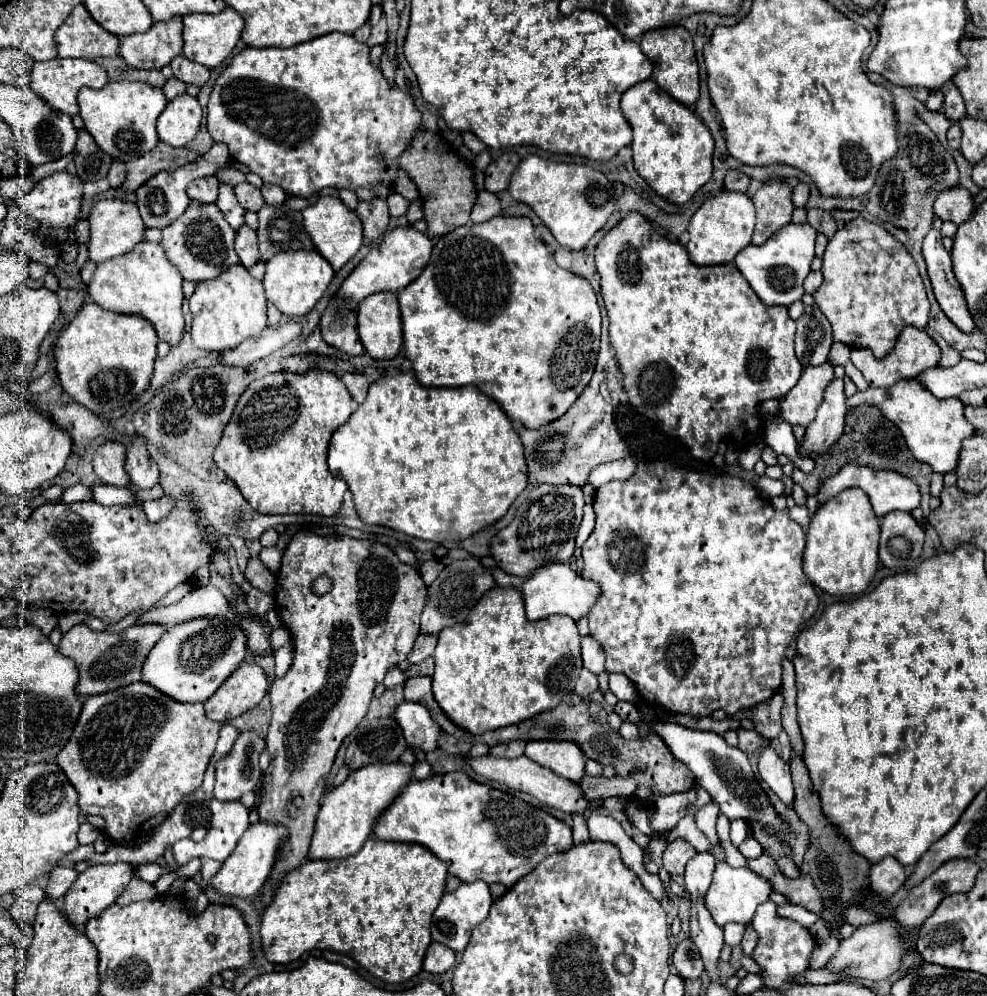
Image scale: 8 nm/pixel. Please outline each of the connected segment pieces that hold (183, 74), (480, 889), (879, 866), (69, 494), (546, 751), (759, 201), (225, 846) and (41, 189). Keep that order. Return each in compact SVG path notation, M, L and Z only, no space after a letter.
M184 55L174 57L170 67L174 71L174 77L178 77L184 83L194 83L198 87L202 87L208 81L208 77L210 77L210 69L208 67L196 63L196 61L190 61Z
M482 881L462 883L454 893L444 893L444 897L432 917L432 939L438 943L444 943L446 947L450 947L458 953L464 951L464 947L470 941L472 929L488 917L490 905L492 905L492 897L490 897L488 885Z
M884 857L880 863L874 863L870 867L870 885L882 897L894 895L894 891L898 891L904 879L906 879L904 867L894 857Z
M80 483L64 489L64 493L60 497L62 503L76 503L76 501L88 501L88 499L92 499L90 491L88 491L86 485L80 485Z
M528 741L524 755L534 763L542 763L542 767L550 767L556 775L574 779L576 783L586 775L586 757L574 741Z
M782 179L762 183L762 187L752 195L752 201L756 207L756 227L752 243L762 245L782 225L790 223L794 211L792 187Z
M212 799L210 811L212 811L212 821L210 821L210 829L208 829L208 835L206 835L204 841L194 842L190 838L186 838L177 841L172 846L176 869L186 865L190 859L201 857L210 857L214 861L224 863L232 855L238 839L242 837L242 833L250 825L250 821L248 821L248 807L244 807L240 801L216 801L216 799Z
M58 171L40 179L28 193L20 195L16 201L30 219L36 219L40 223L40 229L44 231L48 227L66 227L66 229L72 227L80 213L80 199L82 199L82 181L78 179L78 175Z

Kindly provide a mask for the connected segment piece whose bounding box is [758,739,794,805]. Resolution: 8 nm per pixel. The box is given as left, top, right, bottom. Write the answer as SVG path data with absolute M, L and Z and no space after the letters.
M768 739L760 747L758 757L758 771L760 777L768 783L768 787L788 805L792 805L792 779L790 779L790 767L788 763L770 747Z

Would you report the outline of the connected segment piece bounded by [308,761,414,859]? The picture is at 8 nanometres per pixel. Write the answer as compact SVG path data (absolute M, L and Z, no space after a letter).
M394 761L394 763L382 763L382 765L378 763L352 771L342 785L338 785L334 791L324 795L308 857L344 859L358 853L366 843L366 839L372 837L374 825L378 823L380 815L390 807L390 803L394 803L394 799L398 799L404 787L412 781L412 769L414 769L412 765Z

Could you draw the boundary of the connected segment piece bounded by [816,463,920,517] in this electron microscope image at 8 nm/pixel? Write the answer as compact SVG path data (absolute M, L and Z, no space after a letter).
M846 463L836 475L822 481L820 489L816 493L816 501L822 505L828 499L832 499L834 495L838 495L840 491L848 489L848 487L860 487L870 497L872 509L878 517L884 517L890 511L912 511L920 505L920 491L918 491L918 485L912 479L908 479L904 475L898 475L896 471L870 471L868 467L858 467L854 463Z

